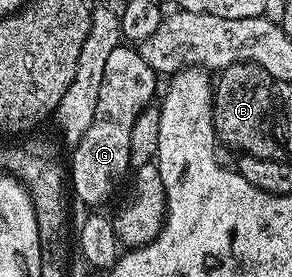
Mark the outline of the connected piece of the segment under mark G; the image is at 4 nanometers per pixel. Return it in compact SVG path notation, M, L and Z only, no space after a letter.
M119 46L108 54L108 62L104 62L104 74L98 87L98 101L96 114L92 118L92 126L80 138L78 144L73 145L74 157L68 160L68 180L72 185L72 192L79 196L86 204L102 204L114 192L114 187L122 180L125 172L131 171L130 143L132 142L132 126L136 126L136 118L145 108L151 107L154 96L154 87L159 77L154 68L144 62L141 51L134 46Z

